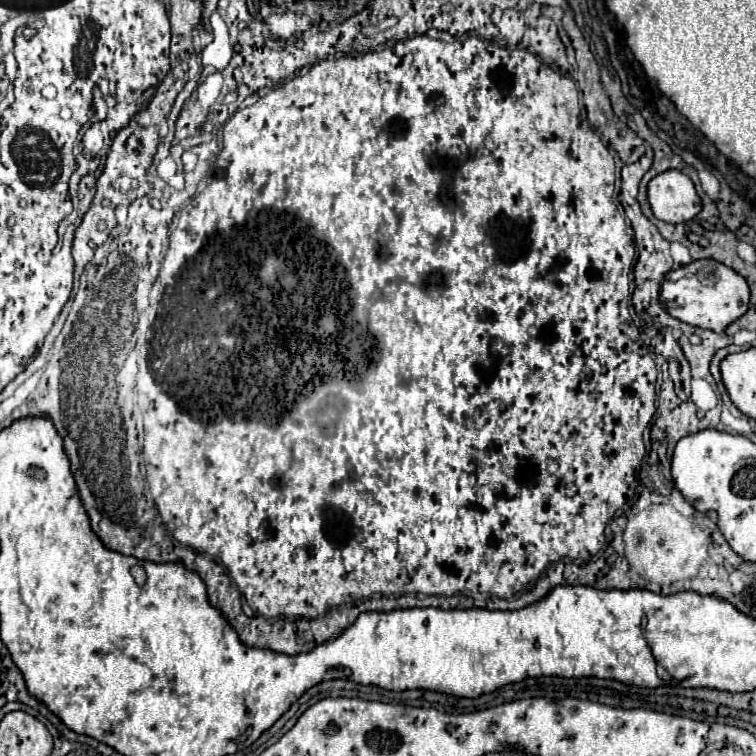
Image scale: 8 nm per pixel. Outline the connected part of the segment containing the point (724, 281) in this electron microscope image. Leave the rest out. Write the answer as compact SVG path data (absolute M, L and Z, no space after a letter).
M695 260L671 270L661 284L661 306L677 320L721 334L749 310L749 286L743 276L715 260Z

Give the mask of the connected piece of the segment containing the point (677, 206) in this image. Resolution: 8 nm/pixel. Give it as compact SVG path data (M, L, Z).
M667 170L649 182L649 204L655 218L671 224L687 222L701 212L691 178L679 170Z

